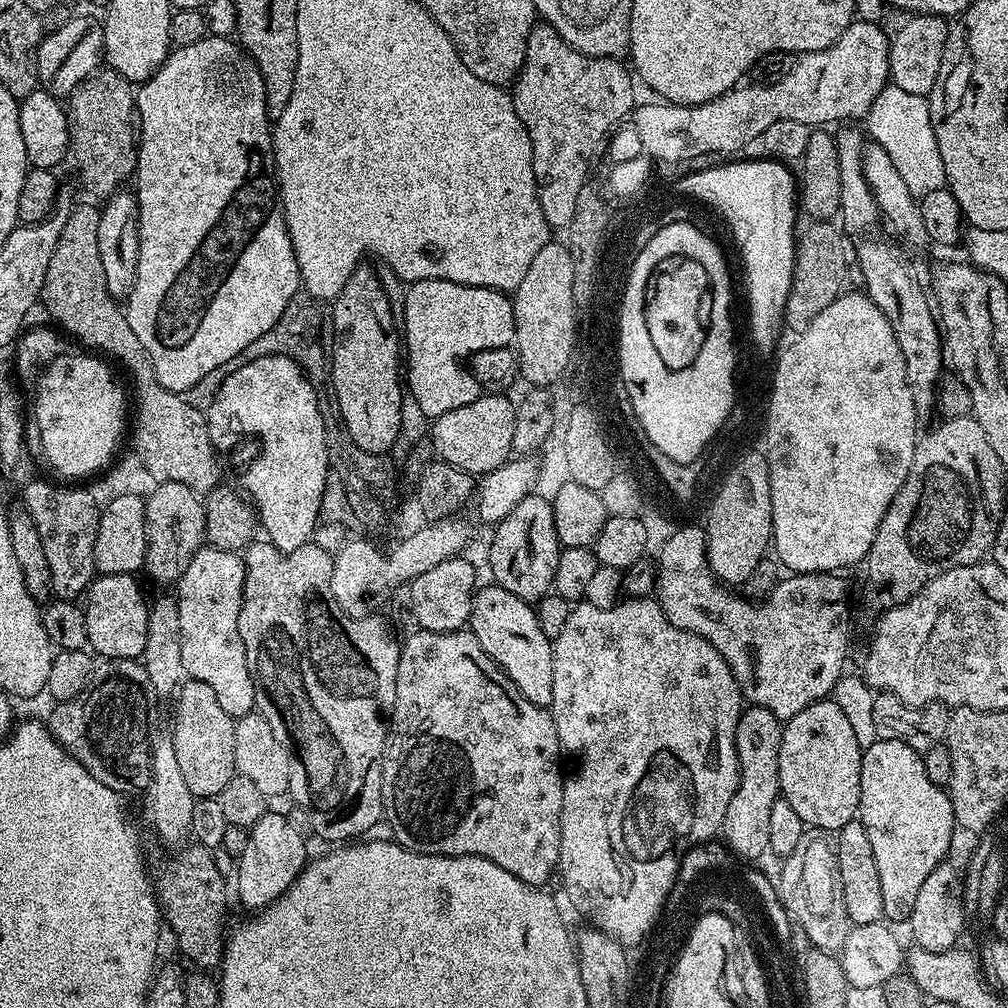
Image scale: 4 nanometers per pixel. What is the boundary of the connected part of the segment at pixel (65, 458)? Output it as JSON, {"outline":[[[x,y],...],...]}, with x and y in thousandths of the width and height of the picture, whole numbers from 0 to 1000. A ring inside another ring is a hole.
{"outline":[[[68,351],[66,353],[59,353],[54,359],[50,359],[50,363],[44,368],[42,371],[42,375],[34,382],[34,389],[36,389],[36,425],[40,428],[40,444],[44,447],[44,452],[48,455],[48,460],[50,463],[53,464],[56,468],[61,468],[63,472],[87,472],[90,468],[95,468],[98,466],[99,463],[102,462],[103,459],[106,458],[107,455],[110,454],[111,451],[115,448],[115,443],[119,440],[119,432],[123,429],[123,389],[119,386],[119,381],[115,378],[115,373],[113,370],[110,369],[109,366],[106,365],[105,362],[102,361],[101,358],[98,357],[100,354],[95,351],[87,351],[91,353],[74,353],[74,351]]]}

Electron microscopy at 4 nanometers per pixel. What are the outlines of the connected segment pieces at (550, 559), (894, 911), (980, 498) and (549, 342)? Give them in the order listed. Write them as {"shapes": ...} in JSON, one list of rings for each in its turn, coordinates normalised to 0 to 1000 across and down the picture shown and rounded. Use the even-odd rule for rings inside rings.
{"shapes":[[[[525,490],[495,519],[491,521],[492,529],[488,532],[488,541],[484,544],[484,563],[488,566],[487,574],[498,580],[506,589],[514,589],[514,593],[525,597],[534,597],[540,591],[549,586],[550,565],[554,565],[554,554],[556,553],[556,535],[550,526],[550,510],[548,498],[543,491],[532,492]]],[[[897,734],[866,735],[855,746],[851,813],[857,816],[859,827],[863,827],[863,839],[867,839],[871,875],[875,875],[877,913],[899,915],[915,875],[923,871],[923,863],[938,856],[944,824],[949,824],[950,818],[939,785],[923,776],[914,747],[899,740]]],[[[961,411],[954,415],[934,416],[932,420],[930,425],[910,436],[903,470],[899,470],[899,478],[895,478],[891,490],[887,490],[861,547],[861,580],[857,583],[857,599],[868,609],[876,609],[882,603],[899,597],[938,565],[973,559],[984,547],[992,512],[998,506],[998,466],[994,458],[990,458],[990,450],[986,450],[982,438],[978,438],[978,431],[974,423],[970,423],[968,414]]],[[[546,240],[534,248],[526,268],[507,291],[512,335],[510,348],[515,356],[515,372],[524,383],[548,383],[559,371],[563,345],[566,345],[569,260],[563,241]]]]}

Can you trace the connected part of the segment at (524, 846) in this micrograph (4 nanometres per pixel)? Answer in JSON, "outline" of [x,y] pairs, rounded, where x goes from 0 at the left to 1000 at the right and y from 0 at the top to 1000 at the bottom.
{"outline":[[[412,625],[405,632],[400,632],[397,640],[397,652],[395,653],[395,669],[393,670],[393,691],[387,700],[387,717],[384,719],[385,735],[381,738],[381,755],[379,756],[379,792],[381,793],[381,809],[380,813],[385,813],[385,817],[389,820],[388,828],[391,830],[392,836],[397,837],[400,841],[405,841],[408,845],[418,845],[419,847],[427,847],[428,849],[473,849],[474,851],[482,851],[486,855],[490,855],[490,859],[498,859],[498,863],[506,863],[506,867],[510,867],[510,871],[518,871],[518,875],[523,877],[531,877],[533,879],[543,878],[543,873],[549,872],[550,866],[553,864],[556,855],[556,813],[558,812],[558,784],[560,783],[561,767],[556,766],[556,750],[558,751],[558,743],[556,733],[554,732],[554,724],[548,715],[547,705],[543,701],[526,696],[526,692],[518,692],[518,688],[514,685],[514,681],[510,681],[510,677],[506,677],[506,673],[501,669],[500,664],[492,659],[482,649],[482,645],[478,645],[478,641],[474,637],[474,633],[470,633],[467,625],[457,625],[455,627],[422,627],[420,625]]]}

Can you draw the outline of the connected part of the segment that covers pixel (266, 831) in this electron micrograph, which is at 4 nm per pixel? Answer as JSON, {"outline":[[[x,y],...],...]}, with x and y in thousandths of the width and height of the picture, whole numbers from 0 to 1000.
{"outline":[[[267,804],[260,812],[256,812],[256,815],[252,815],[252,819],[246,822],[244,843],[240,843],[240,847],[236,851],[236,857],[239,857],[242,861],[238,861],[234,865],[233,892],[235,889],[244,900],[250,901],[246,903],[257,903],[271,897],[298,870],[298,864],[306,856],[308,846],[306,846],[306,841],[302,837],[305,837],[303,829],[296,827],[296,823],[292,823],[292,819],[288,819],[286,811],[281,805]]]}

